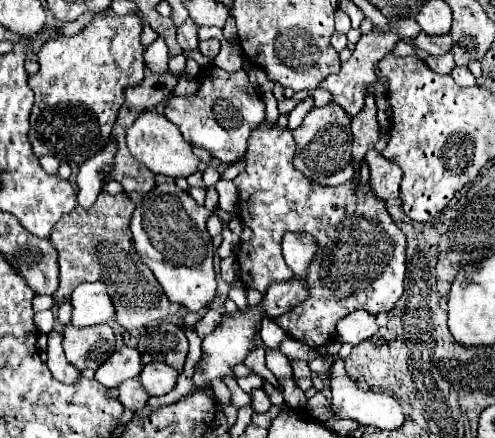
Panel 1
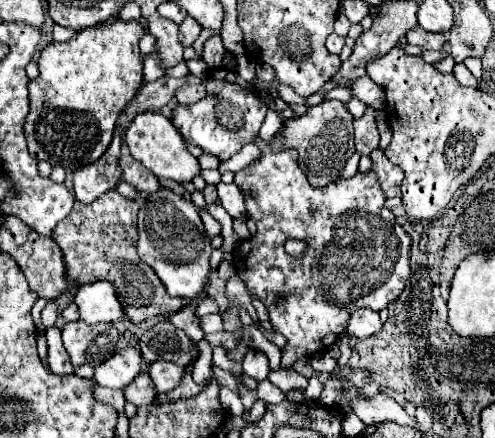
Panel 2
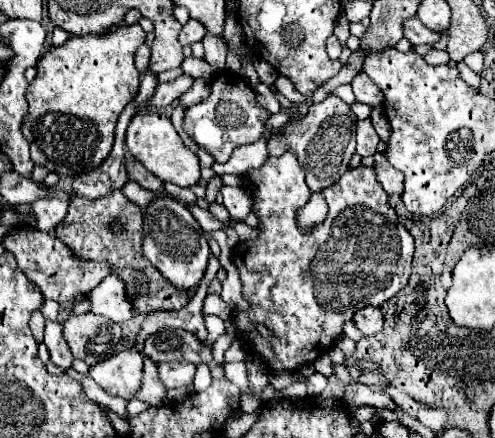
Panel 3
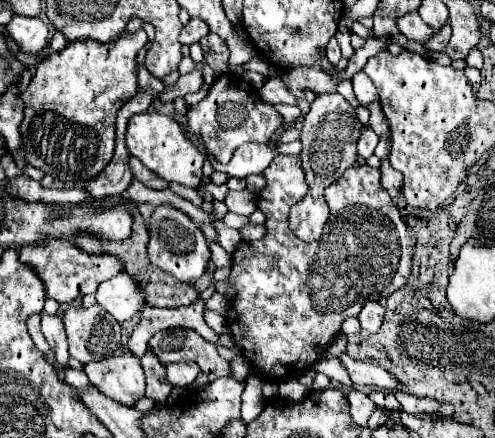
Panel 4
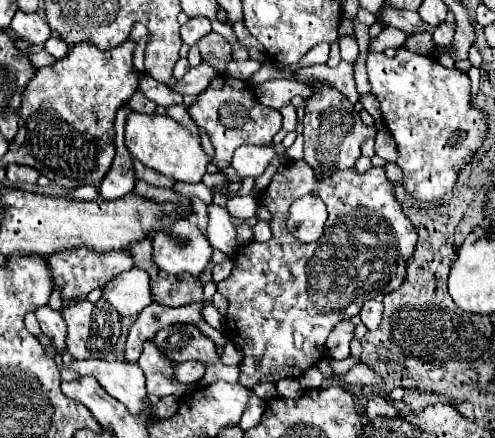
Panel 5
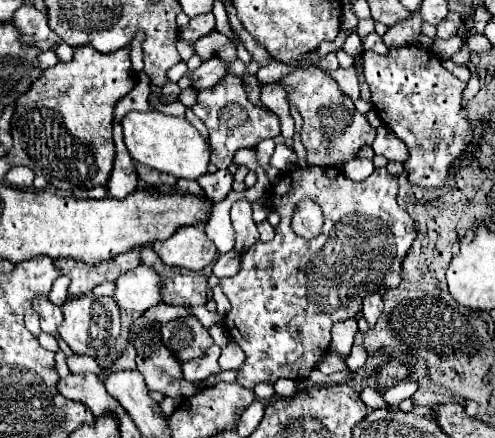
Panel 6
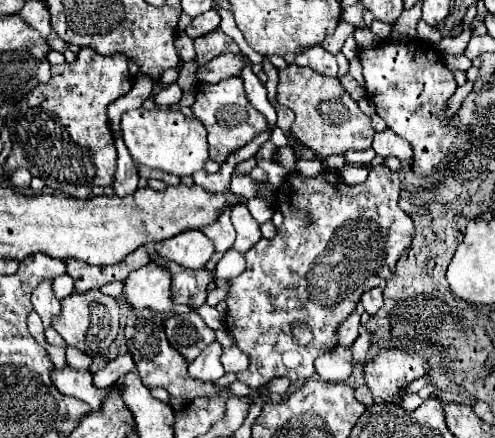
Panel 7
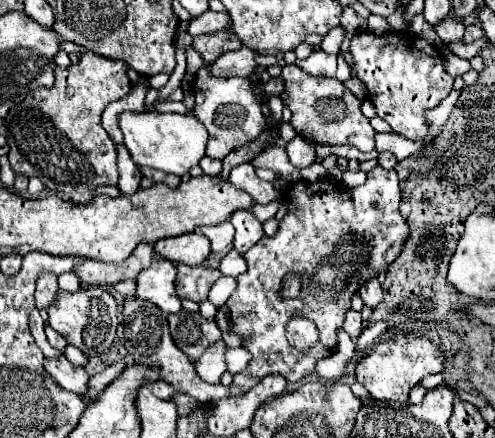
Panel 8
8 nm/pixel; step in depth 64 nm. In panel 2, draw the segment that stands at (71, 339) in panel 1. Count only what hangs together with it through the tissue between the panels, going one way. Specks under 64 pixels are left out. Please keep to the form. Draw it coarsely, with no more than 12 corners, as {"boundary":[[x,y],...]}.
{"boundary":[[68,322],[64,348],[74,366],[100,366],[116,352],[112,324]]}

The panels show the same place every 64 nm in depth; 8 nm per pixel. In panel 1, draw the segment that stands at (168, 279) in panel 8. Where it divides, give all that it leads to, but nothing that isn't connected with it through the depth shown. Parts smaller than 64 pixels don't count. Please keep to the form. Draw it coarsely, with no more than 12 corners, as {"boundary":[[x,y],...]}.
{"boundary":[[78,284],[70,326],[106,324],[114,316],[106,284]]}

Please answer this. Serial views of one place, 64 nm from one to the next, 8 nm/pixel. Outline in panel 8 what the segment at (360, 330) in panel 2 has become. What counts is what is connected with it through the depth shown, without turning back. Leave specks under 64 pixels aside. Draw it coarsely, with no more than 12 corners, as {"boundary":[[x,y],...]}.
{"boundary":[[368,280],[358,294],[364,306],[376,308],[382,302],[378,280]]}

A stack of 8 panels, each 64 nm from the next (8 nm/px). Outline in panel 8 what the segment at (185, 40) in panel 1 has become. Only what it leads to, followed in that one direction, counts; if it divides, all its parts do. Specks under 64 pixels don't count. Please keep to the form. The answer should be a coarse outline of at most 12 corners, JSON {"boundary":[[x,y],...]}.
{"boundary":[[212,10],[190,20],[192,36],[222,30],[228,16]]}

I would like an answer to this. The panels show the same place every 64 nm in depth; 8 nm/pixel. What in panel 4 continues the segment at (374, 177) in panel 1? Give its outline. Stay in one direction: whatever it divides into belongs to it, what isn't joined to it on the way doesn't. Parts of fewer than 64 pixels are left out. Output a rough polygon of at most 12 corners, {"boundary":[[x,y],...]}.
{"boundary":[[384,158],[380,182],[384,190],[400,190],[402,174]]}

